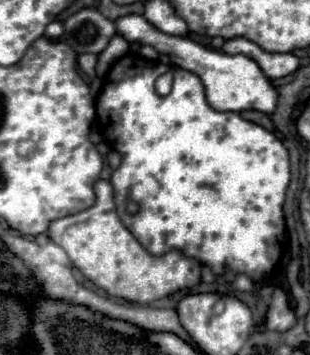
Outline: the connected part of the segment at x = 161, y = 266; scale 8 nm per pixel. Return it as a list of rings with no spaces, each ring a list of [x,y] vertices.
[[[99,179],[95,183],[95,195],[97,195],[97,203],[93,207],[89,207],[87,211],[57,219],[49,227],[51,241],[55,241],[59,247],[65,249],[65,253],[71,259],[71,263],[83,275],[87,275],[87,279],[91,279],[97,287],[107,291],[111,297],[121,297],[121,299],[125,299],[129,303],[153,303],[153,301],[163,299],[163,297],[175,293],[175,291],[195,287],[201,281],[201,265],[195,259],[189,259],[189,257],[181,255],[179,251],[169,251],[165,255],[155,257],[155,255],[147,253],[139,245],[139,241],[129,233],[129,229],[125,229],[125,225],[119,221],[117,211],[105,211],[103,213],[103,207],[115,207],[115,203],[113,203],[113,187],[111,187],[109,181]]]

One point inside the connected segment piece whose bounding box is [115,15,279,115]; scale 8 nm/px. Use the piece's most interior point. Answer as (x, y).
(232, 82)

